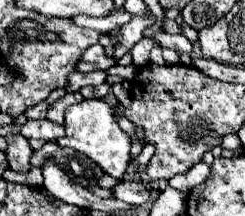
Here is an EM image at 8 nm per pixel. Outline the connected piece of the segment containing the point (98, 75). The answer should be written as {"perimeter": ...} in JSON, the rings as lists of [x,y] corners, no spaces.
{"perimeter":[[[94,70],[94,72],[72,72],[66,78],[66,90],[80,90],[84,86],[100,86],[106,80],[106,72],[102,70]]]}

